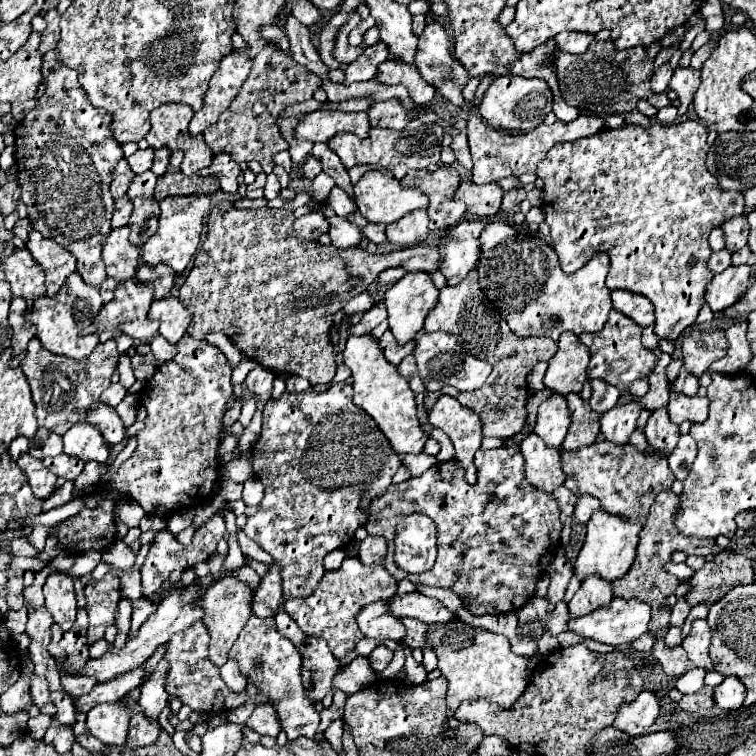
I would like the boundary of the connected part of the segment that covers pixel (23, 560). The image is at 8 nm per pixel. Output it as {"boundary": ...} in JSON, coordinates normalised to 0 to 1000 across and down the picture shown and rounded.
{"boundary":[[[20,735],[17,737],[17,742],[15,742],[15,747],[12,750],[17,750],[17,753],[24,754],[42,754],[45,757],[52,757],[69,741],[69,738],[63,741],[53,741],[45,737],[33,737],[33,735]]]}

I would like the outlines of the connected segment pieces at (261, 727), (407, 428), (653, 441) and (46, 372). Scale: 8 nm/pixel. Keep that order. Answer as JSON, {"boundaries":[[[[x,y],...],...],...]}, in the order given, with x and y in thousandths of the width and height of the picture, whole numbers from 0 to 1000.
{"boundaries":[[[[351,930],[351,933],[343,933],[335,946],[329,948],[327,959],[345,970],[345,972],[358,972],[358,975],[366,975],[372,970],[372,959],[366,956],[366,940],[361,940],[361,933],[358,930]]],[[[462,443],[454,467],[456,467],[456,483],[467,493],[467,515],[470,515],[467,533],[493,552],[493,557],[507,570],[507,575],[515,581],[525,602],[557,599],[567,575],[557,567],[552,557],[549,522],[541,512],[541,501],[536,501],[525,491],[525,485],[520,485],[507,472],[501,454],[491,443]]],[[[874,538],[869,544],[861,546],[853,567],[851,567],[858,589],[864,594],[888,599],[896,591],[896,581],[898,581],[898,565],[893,560],[885,557],[885,546],[882,538]]],[[[52,448],[38,451],[36,470],[28,478],[28,488],[36,496],[36,504],[41,509],[44,533],[46,533],[46,552],[52,557],[52,565],[60,565],[75,575],[86,575],[86,570],[115,554],[118,538],[131,530],[131,522],[147,509],[147,496],[155,485],[157,464],[149,448],[142,454],[131,454],[123,467],[112,475],[91,475],[81,470],[70,470],[62,462],[57,462]]]]}

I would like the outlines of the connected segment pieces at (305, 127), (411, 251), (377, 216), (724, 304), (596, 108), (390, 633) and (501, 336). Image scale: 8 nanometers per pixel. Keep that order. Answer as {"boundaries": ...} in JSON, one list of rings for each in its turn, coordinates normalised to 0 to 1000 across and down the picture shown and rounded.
{"boundaries":[[[[414,147],[393,165],[393,184],[409,184],[414,189],[433,189],[443,176],[467,176],[478,184],[488,179],[488,155],[483,149],[451,149],[451,147]]],[[[284,271],[274,290],[274,313],[255,345],[247,372],[237,382],[239,401],[255,411],[255,425],[247,440],[258,448],[271,448],[274,440],[298,440],[324,472],[340,478],[364,496],[396,496],[409,507],[438,507],[446,480],[435,454],[440,417],[451,411],[462,396],[480,388],[499,364],[509,356],[529,353],[538,360],[581,358],[581,329],[552,324],[515,335],[491,337],[485,329],[443,329],[419,319],[396,319],[388,311],[390,284],[382,276],[311,276],[292,282]]],[[[485,226],[470,245],[470,269],[475,274],[475,282],[485,292],[520,295],[549,276],[565,276],[567,263],[562,261],[562,255],[552,253],[549,247],[536,247],[525,234],[520,234],[512,226]]],[[[967,351],[964,356],[943,366],[943,372],[935,380],[933,396],[946,414],[956,411],[985,390],[991,374],[993,374],[993,353],[991,351],[978,351],[978,353]]],[[[808,52],[784,54],[779,67],[774,67],[771,73],[739,67],[731,81],[745,131],[753,139],[763,142],[771,152],[800,155],[800,152],[840,147],[848,131],[858,134],[869,144],[888,139],[882,123],[861,120],[861,102],[866,91],[864,91],[864,75],[856,73],[853,62],[835,62],[827,67],[816,67]]],[[[496,795],[488,803],[478,806],[478,811],[472,813],[472,824],[480,840],[488,845],[515,843],[530,848],[536,843],[536,827],[528,816],[517,813],[512,795]]],[[[631,358],[620,364],[602,380],[586,380],[581,385],[578,403],[567,411],[562,425],[562,438],[591,438],[604,446],[610,459],[623,470],[642,475],[652,483],[644,507],[626,520],[607,520],[607,533],[623,538],[639,560],[639,578],[673,581],[684,575],[697,557],[697,496],[713,478],[726,478],[737,467],[737,454],[724,446],[694,448],[681,443],[657,409],[642,396],[631,374]]]]}

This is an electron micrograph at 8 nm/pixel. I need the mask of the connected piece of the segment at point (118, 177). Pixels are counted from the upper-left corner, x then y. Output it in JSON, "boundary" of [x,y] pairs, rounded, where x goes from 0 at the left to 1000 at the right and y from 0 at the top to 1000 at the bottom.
{"boundary":[[[160,210],[149,226],[149,242],[147,242],[147,258],[149,263],[157,263],[168,255],[171,242],[176,239],[179,229],[173,226],[173,221],[168,218],[168,210]]]}

